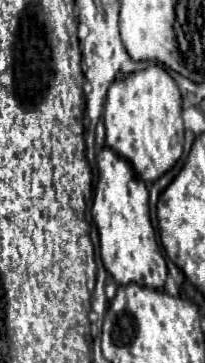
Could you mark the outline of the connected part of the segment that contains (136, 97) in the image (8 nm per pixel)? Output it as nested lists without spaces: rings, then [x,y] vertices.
[[[155,64],[139,72],[119,74],[115,82],[109,86],[105,108],[103,108],[103,122],[107,128],[107,144],[119,154],[125,156],[133,168],[137,168],[137,176],[147,182],[157,180],[163,172],[173,168],[173,164],[181,158],[183,152],[183,120],[181,120],[181,92],[177,82],[171,74]]]

